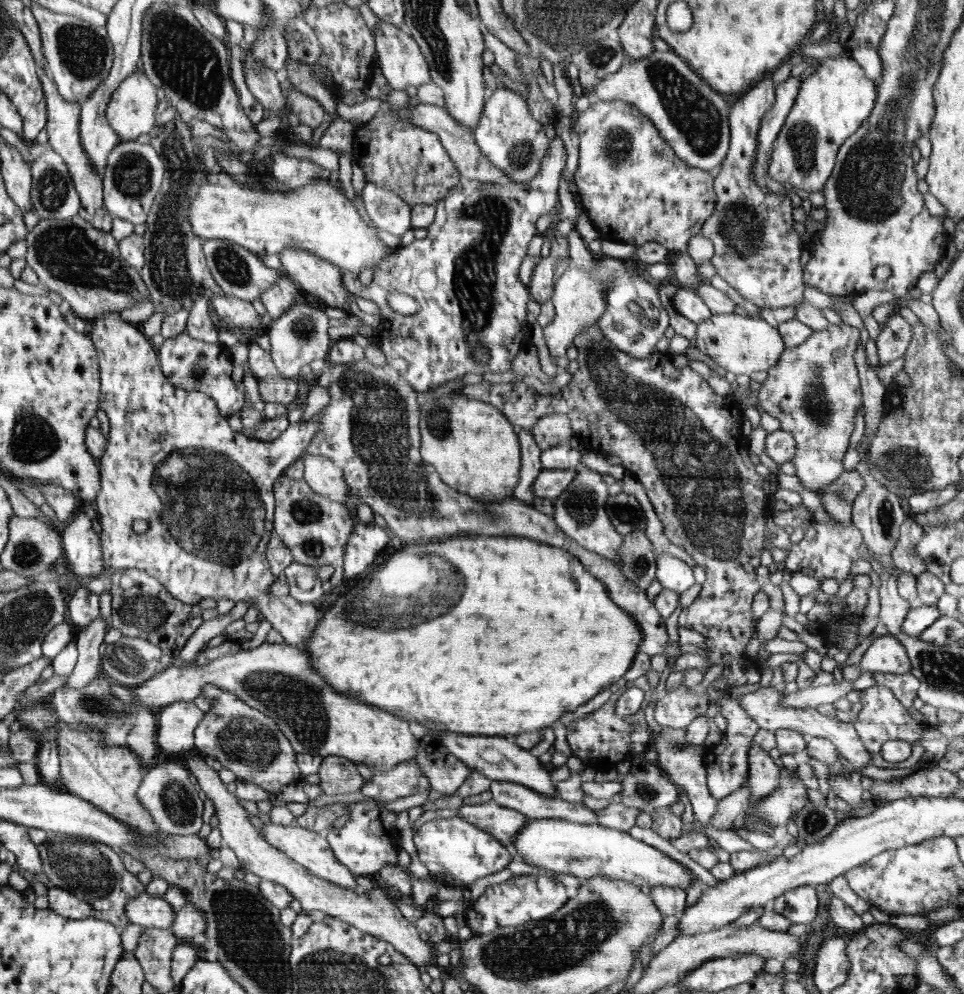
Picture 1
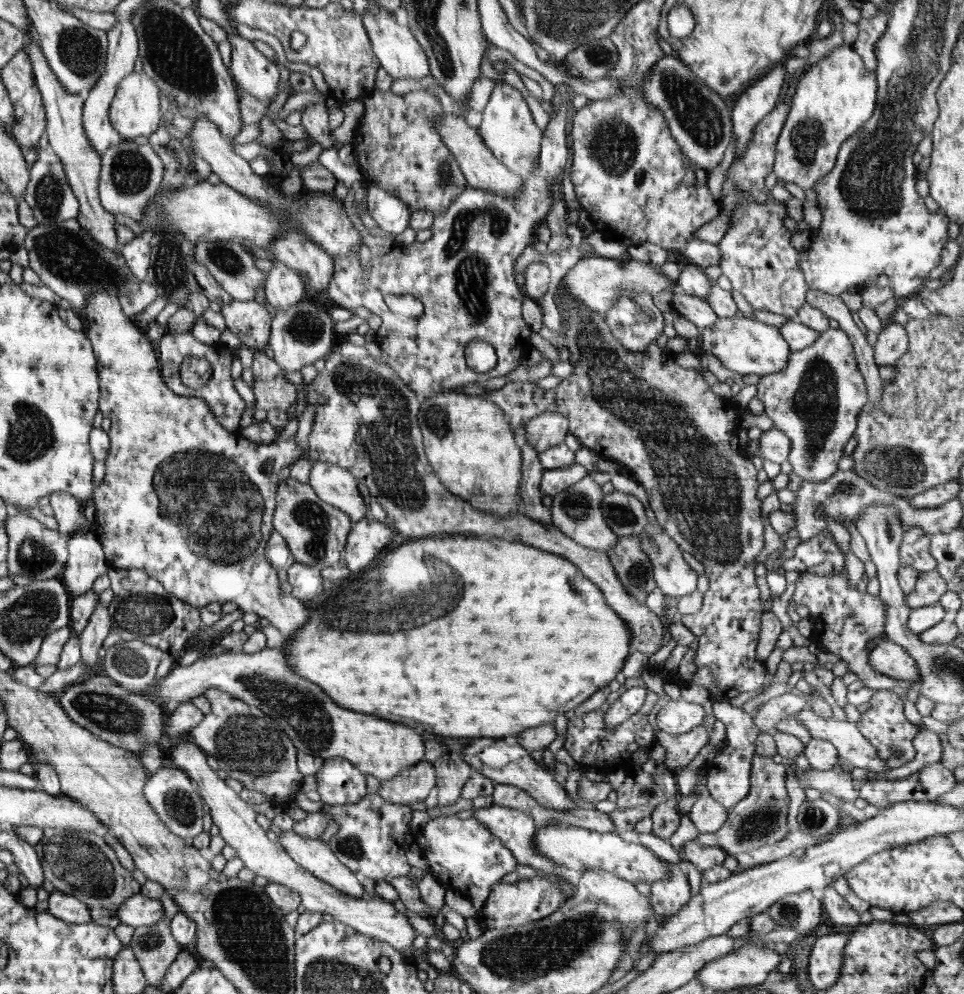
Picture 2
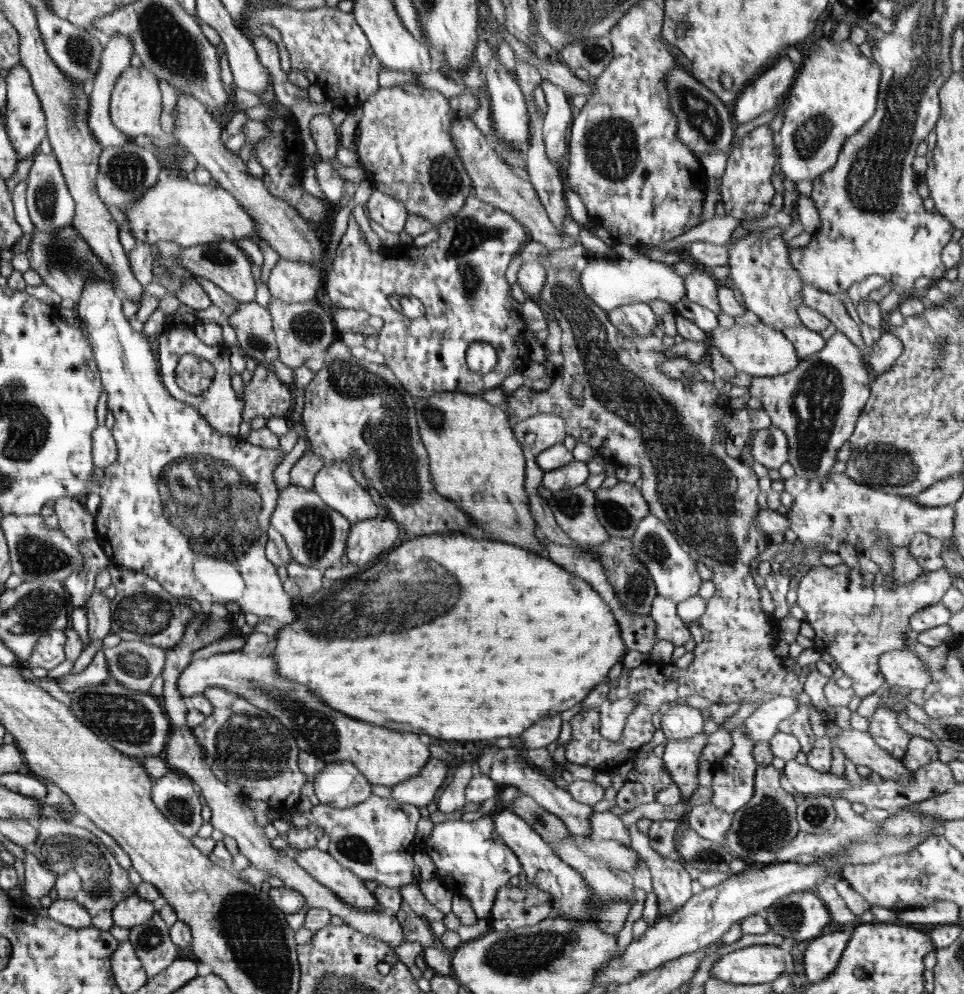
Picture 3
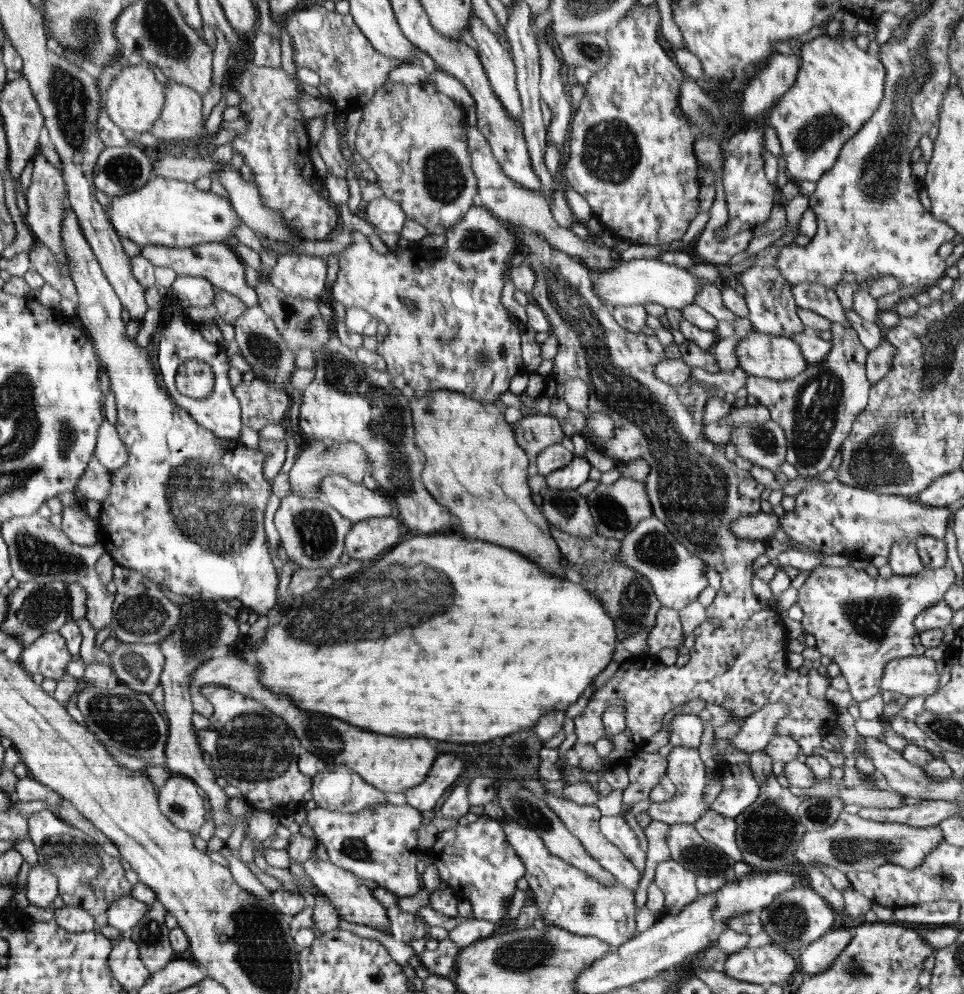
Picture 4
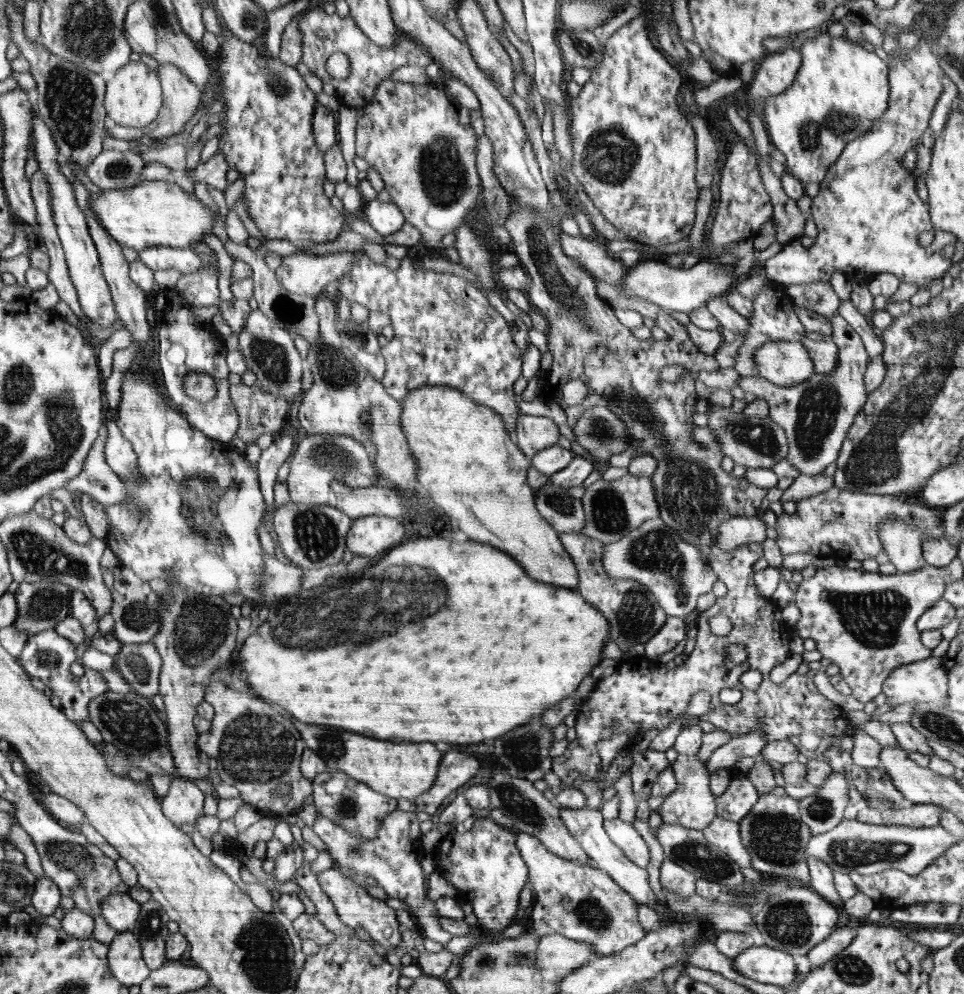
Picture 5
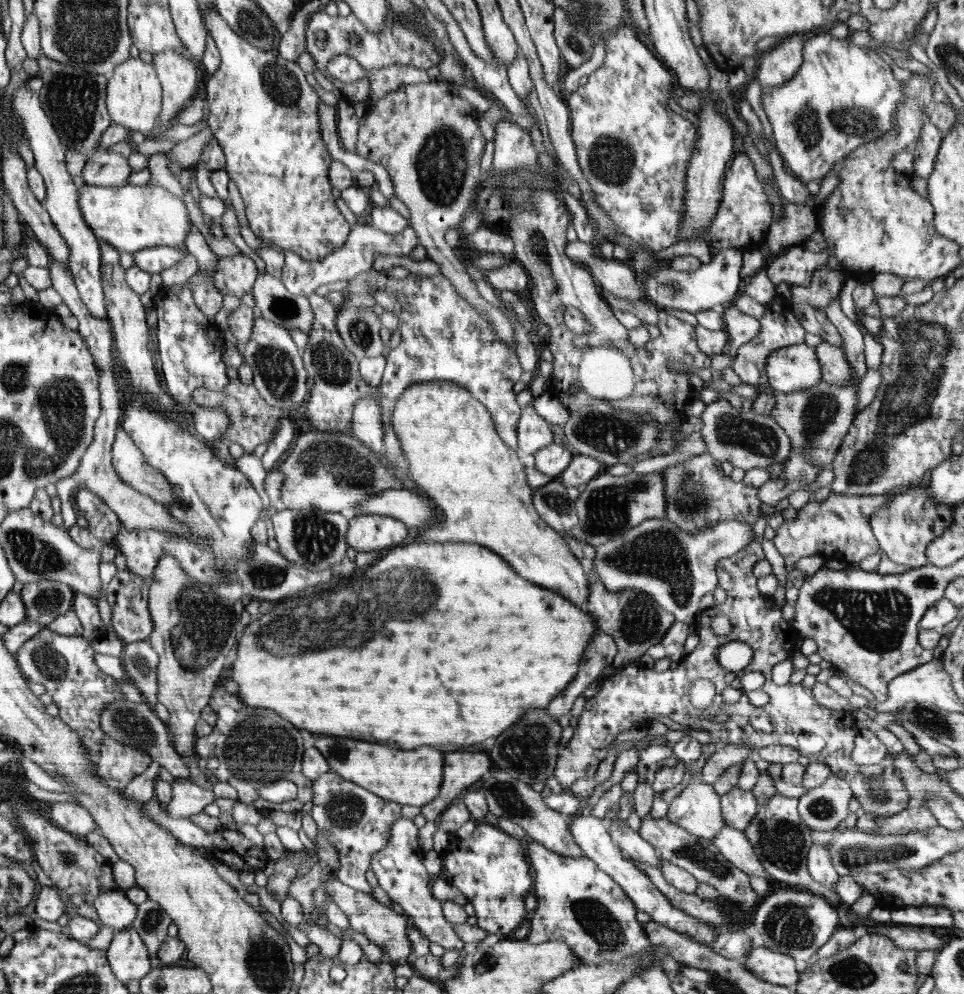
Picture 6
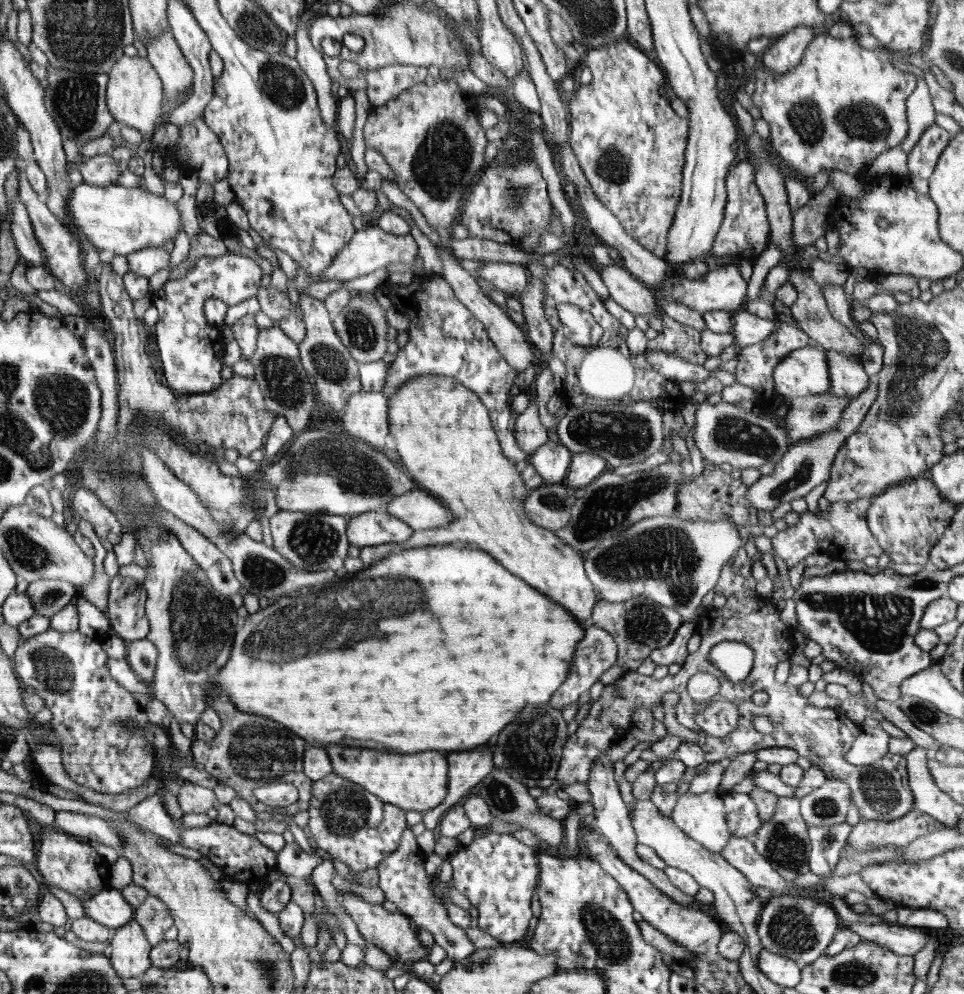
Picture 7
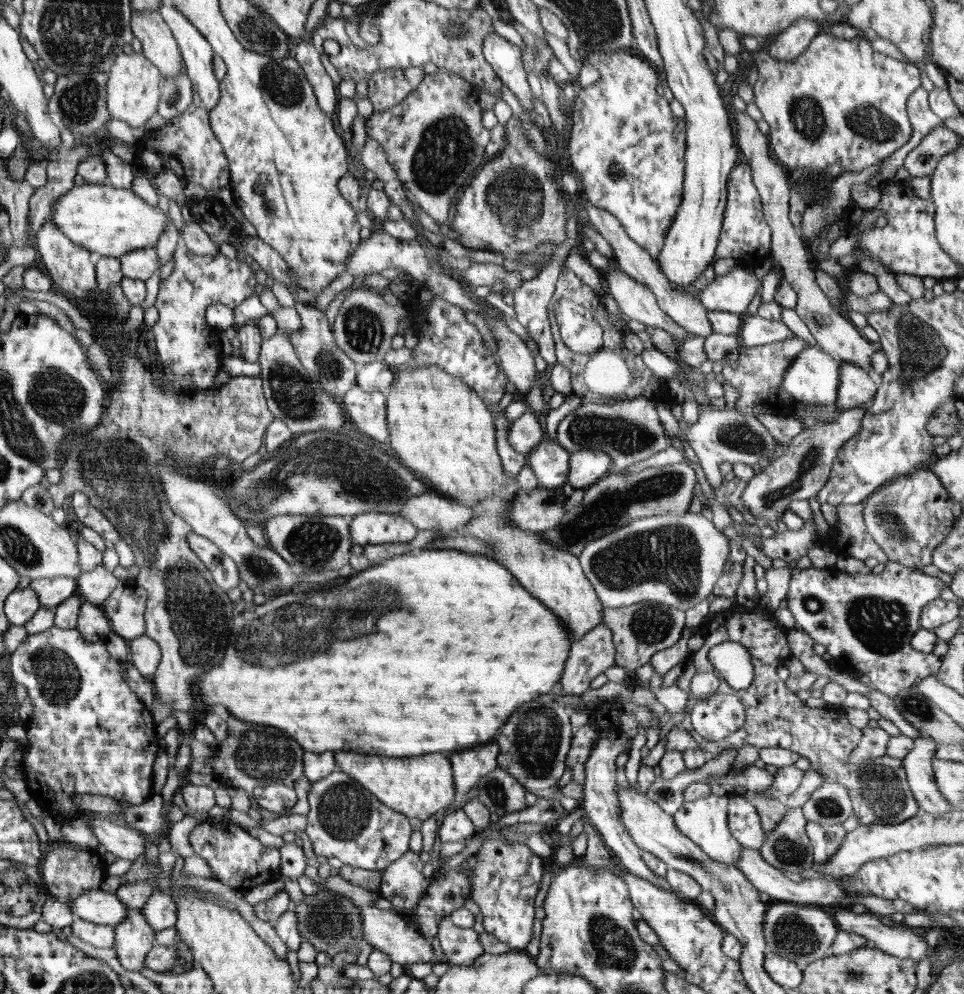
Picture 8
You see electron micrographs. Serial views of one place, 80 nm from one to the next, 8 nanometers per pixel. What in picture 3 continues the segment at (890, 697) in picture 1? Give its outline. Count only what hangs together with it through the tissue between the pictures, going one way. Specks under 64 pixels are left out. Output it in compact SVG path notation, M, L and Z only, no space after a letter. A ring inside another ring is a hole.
M882 701L878 703L874 714L868 717L867 733L872 736L880 748L886 749L898 760L906 756L911 735L898 724L899 703L893 701L893 708L887 707Z

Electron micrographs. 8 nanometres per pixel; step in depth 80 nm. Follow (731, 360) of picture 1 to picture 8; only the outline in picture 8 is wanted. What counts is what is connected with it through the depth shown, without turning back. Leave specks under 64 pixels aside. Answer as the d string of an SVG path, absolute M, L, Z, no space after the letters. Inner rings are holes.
M818 346L806 347L794 357L792 364L786 369L781 387L798 403L804 402L812 405L836 403L840 384L839 368L840 361L834 360L828 352Z

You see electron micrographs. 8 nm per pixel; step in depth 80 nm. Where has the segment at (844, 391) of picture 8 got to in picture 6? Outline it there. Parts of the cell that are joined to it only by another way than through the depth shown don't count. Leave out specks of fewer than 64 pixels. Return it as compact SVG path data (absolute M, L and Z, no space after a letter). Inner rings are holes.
M822 341L815 347L815 351L822 379L833 385L855 385L855 376L851 374L844 348Z

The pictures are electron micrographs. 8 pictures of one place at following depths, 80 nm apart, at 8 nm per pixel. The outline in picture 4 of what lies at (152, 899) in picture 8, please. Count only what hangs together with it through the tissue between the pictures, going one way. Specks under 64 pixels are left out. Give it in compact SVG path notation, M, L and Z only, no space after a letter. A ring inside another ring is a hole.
M158 900L148 906L145 918L130 930L129 935L136 941L145 967L153 974L176 958L176 954L169 941L165 906Z

